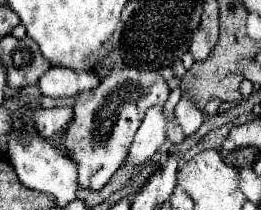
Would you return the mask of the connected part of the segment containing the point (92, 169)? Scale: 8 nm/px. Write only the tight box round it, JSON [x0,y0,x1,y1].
[63,68,169,190]

